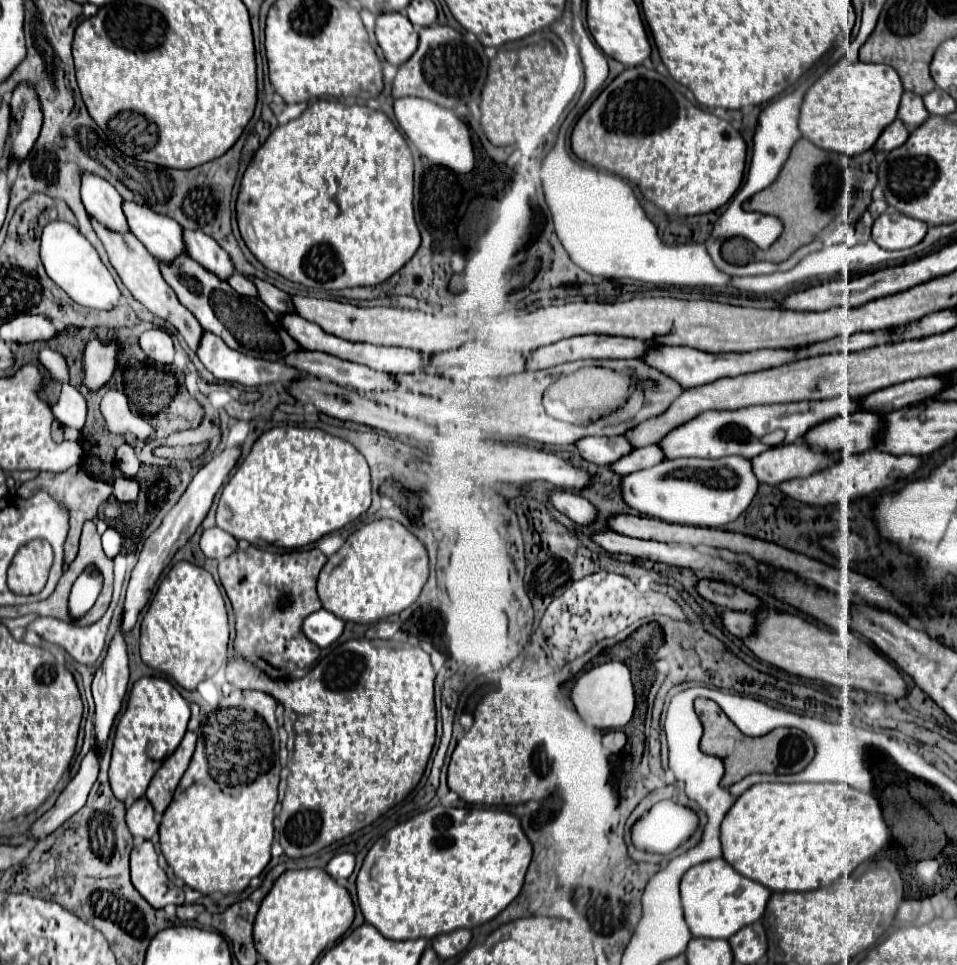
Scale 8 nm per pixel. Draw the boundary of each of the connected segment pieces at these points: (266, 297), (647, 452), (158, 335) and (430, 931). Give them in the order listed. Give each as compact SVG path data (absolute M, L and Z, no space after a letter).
M252 278L252 282L256 284L258 288L258 296L260 300L276 314L284 316L284 314L296 314L296 308L292 306L292 300L290 300L290 294L286 294L284 290L264 282L264 280L258 280L258 278Z
M646 446L646 448L632 450L632 454L628 454L628 458L622 458L620 462L612 462L612 466L608 466L608 468L620 476L626 476L632 472L650 468L662 460L664 460L664 454L658 446Z
M152 328L152 330L144 332L144 336L138 340L138 344L152 362L156 362L156 364L172 364L174 344L172 344L172 338L164 330Z
M434 806L434 808L430 808L430 810L426 810L426 812L420 814L420 870L418 870L418 878L416 880L414 880L414 872L410 874L410 890L398 886L398 890L392 890L390 892L388 890L388 884L386 886L378 884L378 880L374 876L374 870L372 870L372 880L358 880L356 882L356 886L358 886L358 904L360 904L360 910L362 910L364 918L366 918L366 922L372 924L384 938L390 938L390 940L434 938L438 934L454 932L458 928L476 928L480 924L496 918L520 894L520 888L524 884L524 874L528 870L530 858L532 858L532 844L526 838L526 834L522 832L520 820L514 814L508 814L508 812L502 812L502 810L478 808L478 806L470 806L470 808L442 808L442 806Z

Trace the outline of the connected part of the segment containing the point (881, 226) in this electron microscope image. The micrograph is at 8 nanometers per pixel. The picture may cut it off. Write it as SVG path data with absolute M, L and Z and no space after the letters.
M884 212L872 224L872 240L884 250L904 250L916 246L926 236L928 226L900 212Z

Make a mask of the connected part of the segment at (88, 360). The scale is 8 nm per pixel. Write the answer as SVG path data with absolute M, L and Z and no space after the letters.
M96 336L88 340L82 358L82 370L84 370L82 382L88 388L88 392L98 392L112 380L118 364L118 352L120 344L116 340L102 342Z

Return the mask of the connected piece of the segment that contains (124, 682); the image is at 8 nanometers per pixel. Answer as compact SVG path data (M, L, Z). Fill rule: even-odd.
M118 628L114 634L108 654L100 668L96 670L92 682L92 696L96 702L96 718L94 718L94 734L98 738L100 750L106 746L106 738L114 716L122 706L122 698L126 694L130 670L128 670L128 644L124 632Z

